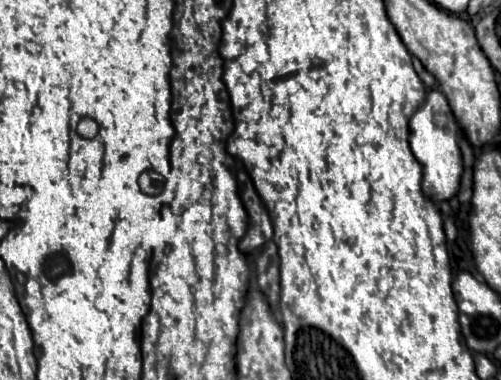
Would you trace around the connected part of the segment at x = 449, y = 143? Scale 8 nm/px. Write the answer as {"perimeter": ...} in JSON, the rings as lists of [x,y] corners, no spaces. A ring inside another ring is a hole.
{"perimeter":[[[439,89],[429,91],[427,101],[417,113],[411,117],[411,151],[415,159],[423,167],[423,191],[433,201],[451,199],[459,191],[459,181],[463,175],[461,151],[457,145],[457,121],[449,109],[445,95]]]}

